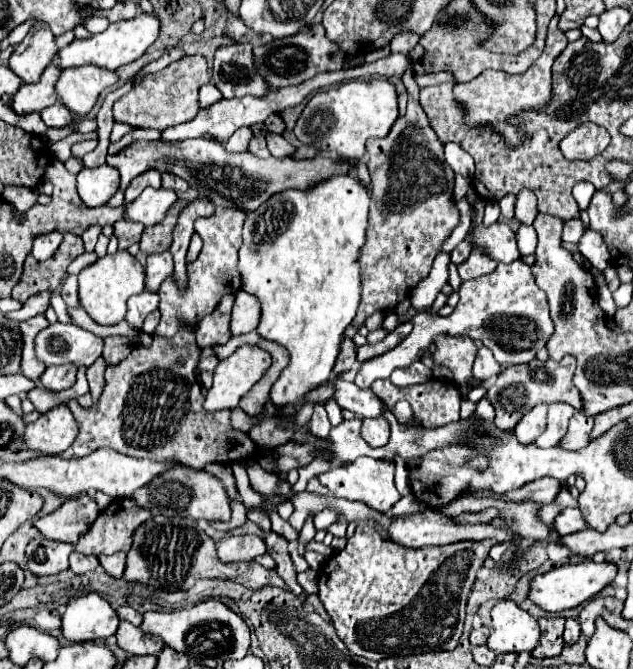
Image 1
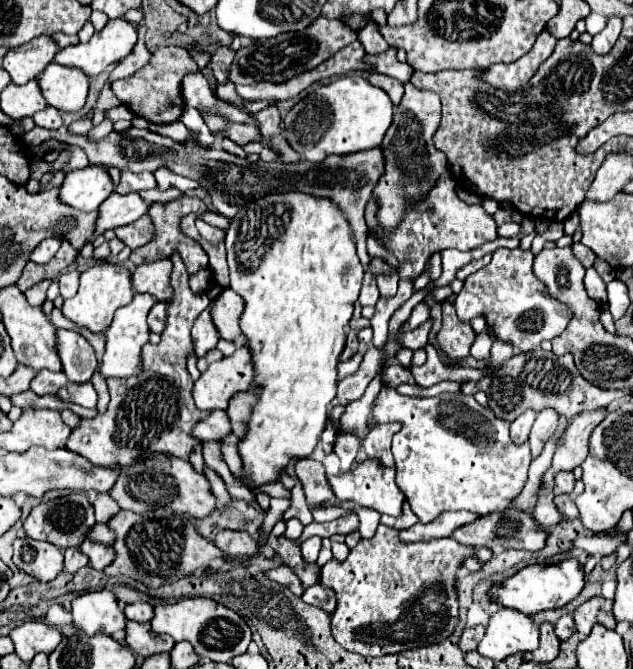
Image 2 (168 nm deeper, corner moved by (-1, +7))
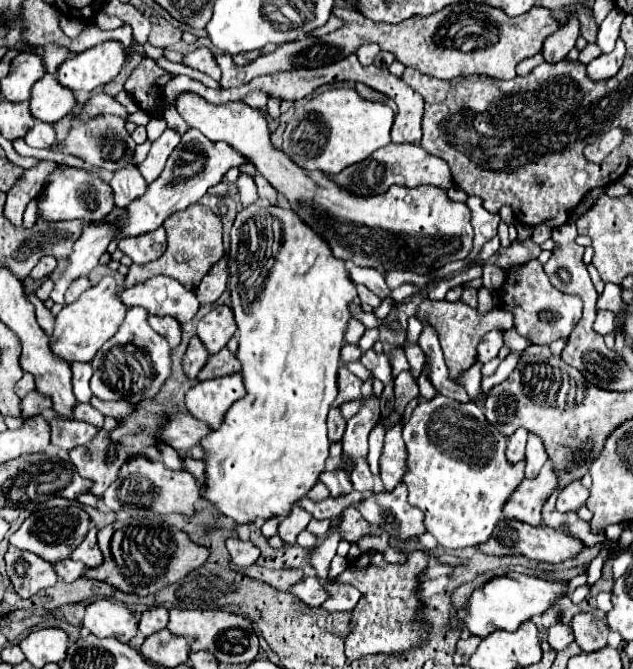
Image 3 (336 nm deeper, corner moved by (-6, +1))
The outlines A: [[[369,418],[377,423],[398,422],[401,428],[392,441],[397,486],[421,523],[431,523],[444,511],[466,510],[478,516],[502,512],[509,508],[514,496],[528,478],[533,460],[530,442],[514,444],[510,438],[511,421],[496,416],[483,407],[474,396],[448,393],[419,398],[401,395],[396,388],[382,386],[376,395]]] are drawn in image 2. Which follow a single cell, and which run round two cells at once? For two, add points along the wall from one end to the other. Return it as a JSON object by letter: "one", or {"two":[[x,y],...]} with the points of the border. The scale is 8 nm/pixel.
{"A":"one"}

